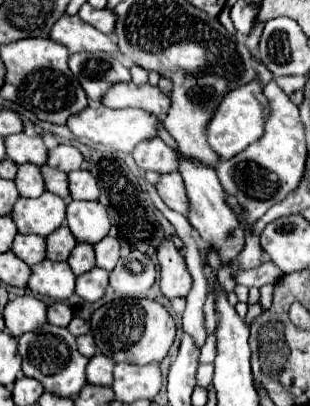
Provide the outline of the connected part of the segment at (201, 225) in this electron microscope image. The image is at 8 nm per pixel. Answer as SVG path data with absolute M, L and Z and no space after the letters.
M160 127L160 139L178 153L178 161L180 161L178 173L184 179L184 187L186 187L186 193L188 193L188 199L190 199L190 213L188 213L190 225L200 233L200 237L206 243L210 243L210 245L214 245L218 249L222 261L230 261L230 259L238 257L238 253L244 247L244 231L238 227L236 215L234 215L234 211L230 211L230 207L226 203L226 193L220 187L220 181L216 177L216 169L206 167L206 165L186 157L186 155L182 155L178 151L178 145L176 145L174 137L170 133L166 133L164 127Z

